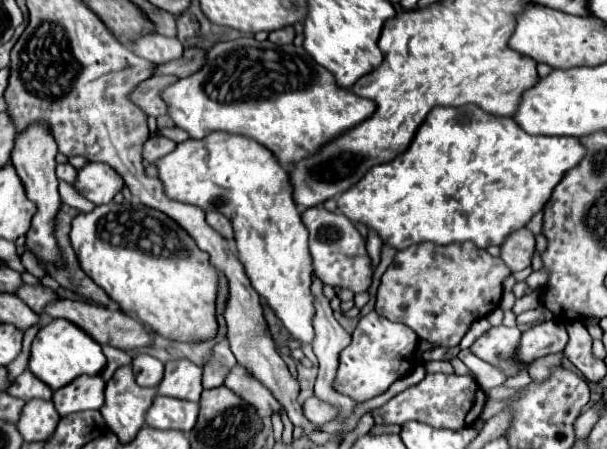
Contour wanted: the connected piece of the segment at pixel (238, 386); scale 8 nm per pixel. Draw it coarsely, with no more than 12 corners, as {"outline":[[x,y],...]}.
{"outline":[[235,365],[225,379],[259,417],[281,413],[271,391]]}

